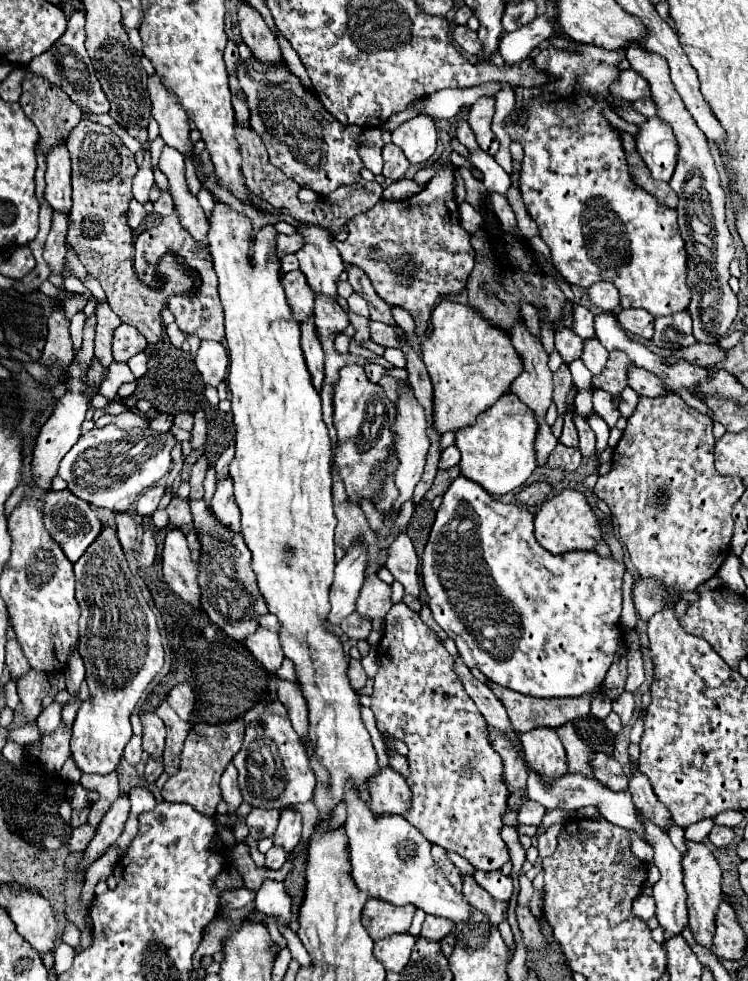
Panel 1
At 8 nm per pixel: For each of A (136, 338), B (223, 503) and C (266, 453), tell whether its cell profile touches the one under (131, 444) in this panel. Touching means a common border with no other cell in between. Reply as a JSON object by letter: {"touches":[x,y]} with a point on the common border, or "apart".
{"A":"apart","B":"apart","C":"apart"}

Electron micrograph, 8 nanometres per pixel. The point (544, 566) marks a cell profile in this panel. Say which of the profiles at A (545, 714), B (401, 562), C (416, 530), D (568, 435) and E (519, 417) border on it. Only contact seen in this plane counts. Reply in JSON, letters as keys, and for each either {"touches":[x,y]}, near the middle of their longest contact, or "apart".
{"A":{"touches":[540,697]},"B":{"touches":[419,572]},"C":{"touches":[428,534]},"D":"apart","E":{"touches":[477,483]}}

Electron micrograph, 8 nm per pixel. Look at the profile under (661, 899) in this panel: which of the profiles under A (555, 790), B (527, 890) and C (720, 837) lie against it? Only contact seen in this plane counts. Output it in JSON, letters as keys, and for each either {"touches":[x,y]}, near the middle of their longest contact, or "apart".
{"A":{"touches":[639,824]},"B":"apart","C":"apart"}

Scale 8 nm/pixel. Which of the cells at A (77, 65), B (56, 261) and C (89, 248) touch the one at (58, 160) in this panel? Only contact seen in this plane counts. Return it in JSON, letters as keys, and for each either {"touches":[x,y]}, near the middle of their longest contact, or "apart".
{"A":"apart","B":{"touches":[60,212]},"C":{"touches":[71,177]}}

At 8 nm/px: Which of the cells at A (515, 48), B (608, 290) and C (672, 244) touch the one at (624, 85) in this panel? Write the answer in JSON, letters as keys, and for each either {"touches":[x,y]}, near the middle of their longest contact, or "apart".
{"A":"apart","B":"apart","C":{"touches":[614,82]}}

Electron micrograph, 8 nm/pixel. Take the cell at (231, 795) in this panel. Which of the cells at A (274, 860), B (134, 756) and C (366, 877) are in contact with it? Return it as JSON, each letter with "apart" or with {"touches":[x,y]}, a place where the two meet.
{"A":"apart","B":"apart","C":"apart"}

